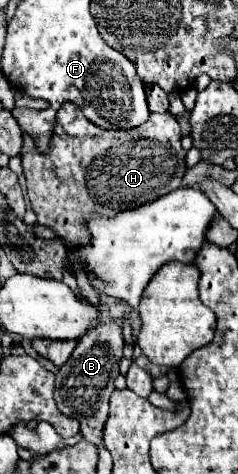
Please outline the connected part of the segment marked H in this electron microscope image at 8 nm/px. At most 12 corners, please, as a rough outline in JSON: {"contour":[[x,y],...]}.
{"contour":[[65,103],[23,155],[37,223],[87,243],[181,187],[181,127],[107,131]]}

